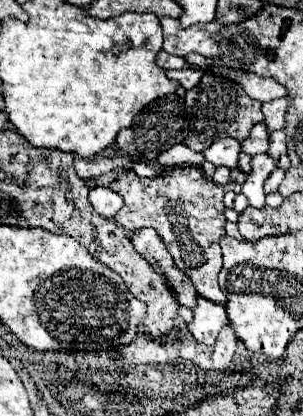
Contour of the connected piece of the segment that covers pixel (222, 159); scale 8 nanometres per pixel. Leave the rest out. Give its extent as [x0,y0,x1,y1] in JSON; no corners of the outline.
[202,138,242,170]

